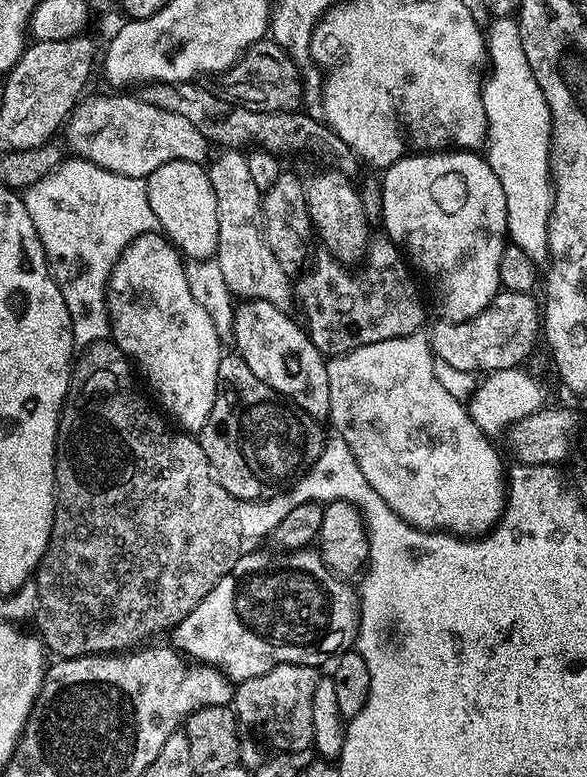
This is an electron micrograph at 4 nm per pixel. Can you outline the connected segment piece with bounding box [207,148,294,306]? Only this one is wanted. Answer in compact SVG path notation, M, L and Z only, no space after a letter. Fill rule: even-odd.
M235 148L218 152L216 161L214 156L207 169L214 198L218 198L218 246L214 258L222 266L222 278L226 278L233 297L287 305L287 300L293 299L294 284L274 254L270 254L270 246L264 240L262 194L250 178L248 157Z

